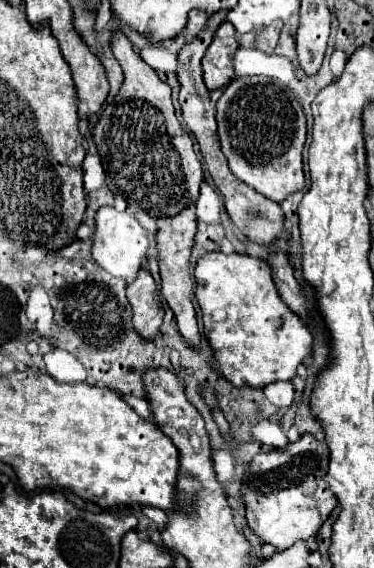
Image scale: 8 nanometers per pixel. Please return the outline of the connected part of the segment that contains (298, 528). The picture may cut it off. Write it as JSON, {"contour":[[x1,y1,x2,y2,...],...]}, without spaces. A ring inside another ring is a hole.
{"contour":[[310,434,300,436,282,450,256,454,248,464,248,472,244,474,240,488,242,500,246,502,248,528,264,544,272,544,278,552,300,540,316,536,336,506,336,496,324,482,326,470,328,446]]}

